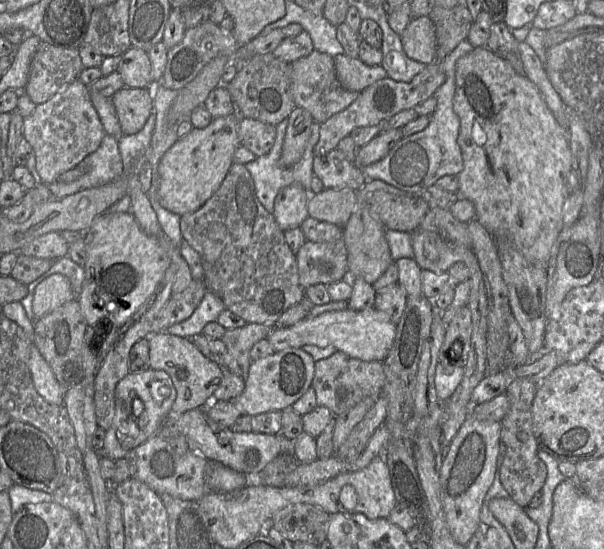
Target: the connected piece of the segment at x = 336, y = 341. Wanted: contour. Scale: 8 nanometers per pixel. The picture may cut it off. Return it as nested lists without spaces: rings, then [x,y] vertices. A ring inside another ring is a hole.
[[[375,307],[361,311],[346,308],[324,312],[312,318],[306,317],[291,327],[274,329],[267,339],[275,352],[288,348],[302,348],[305,345],[333,345],[337,351],[352,358],[383,362],[394,345],[396,333],[397,325],[391,322],[385,312]]]

